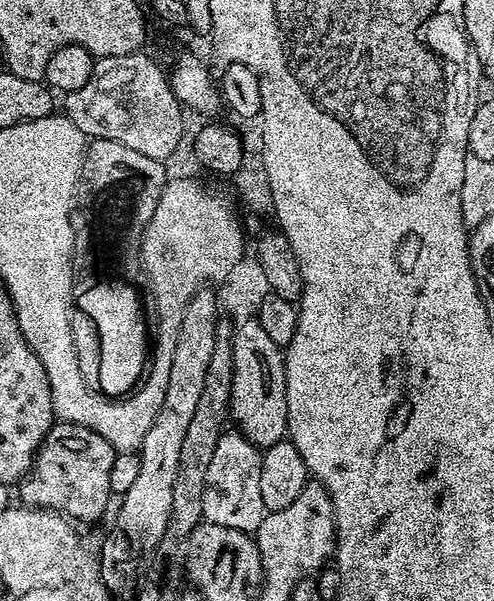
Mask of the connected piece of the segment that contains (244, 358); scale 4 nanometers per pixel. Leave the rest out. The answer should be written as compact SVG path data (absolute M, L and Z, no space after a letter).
M258 317L234 324L232 332L232 394L229 418L257 447L266 448L287 438L284 351L261 328Z

